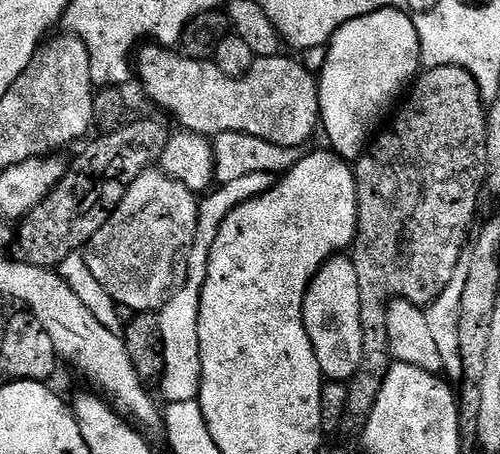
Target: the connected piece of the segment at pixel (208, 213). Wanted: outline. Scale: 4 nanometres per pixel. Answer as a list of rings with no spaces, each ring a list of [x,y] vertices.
[[[272,173],[244,175],[227,185],[218,185],[213,192],[201,198],[198,206],[198,233],[194,237],[194,246],[190,248],[186,281],[157,314],[162,332],[162,346],[164,347],[164,371],[160,382],[163,402],[188,403],[189,401],[197,401],[198,394],[202,392],[198,316],[200,315],[200,295],[202,294],[202,284],[206,278],[210,248],[216,239],[218,228],[222,225],[223,219],[236,207],[243,205],[245,201],[250,201],[253,197],[259,197],[260,194],[269,191],[275,180],[275,174]]]

